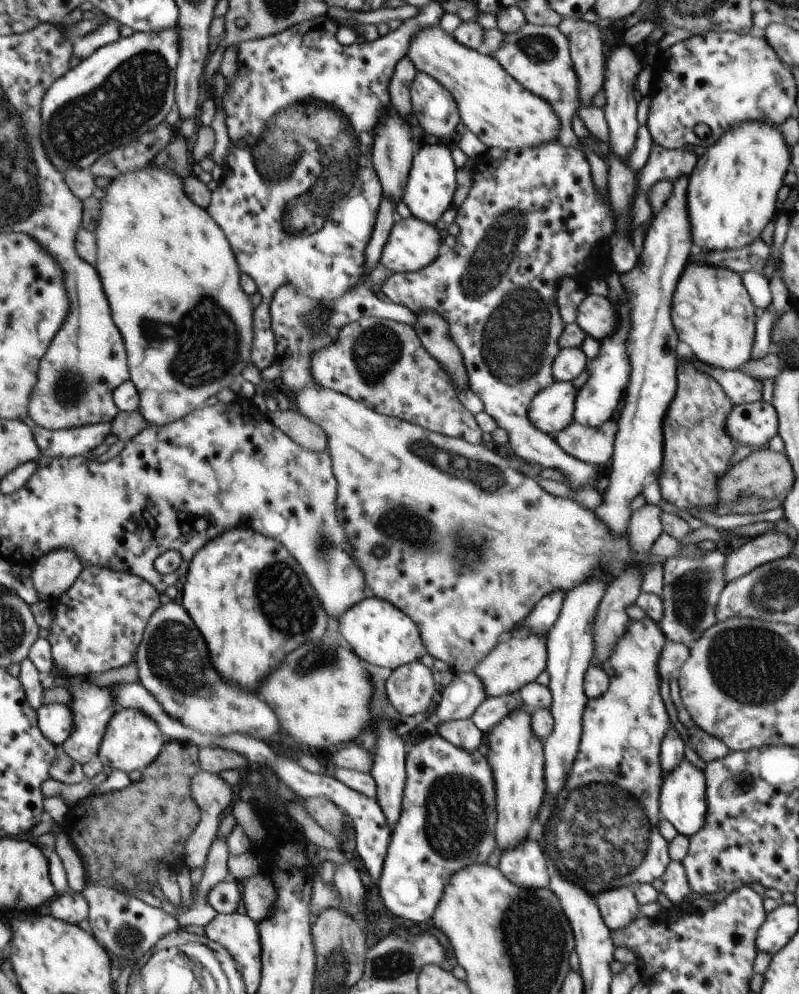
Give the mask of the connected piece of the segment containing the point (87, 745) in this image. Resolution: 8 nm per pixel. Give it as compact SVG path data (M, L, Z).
M68 675L66 679L69 682L67 689L71 694L71 701L66 705L74 714L74 732L63 742L62 748L72 760L83 765L98 756L104 733L112 716L116 714L118 706L116 706L113 688L110 686L97 686L90 681L92 676L77 677L76 675Z

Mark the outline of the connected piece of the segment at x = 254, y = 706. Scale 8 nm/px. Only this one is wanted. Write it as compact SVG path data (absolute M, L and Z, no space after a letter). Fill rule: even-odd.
M175 601L161 604L149 618L135 656L139 681L156 697L170 717L182 722L189 729L215 735L240 733L255 739L266 738L266 740L274 736L280 730L275 712L258 694L226 684L209 662L208 656L209 650L205 638L201 632L198 632L198 627L186 612L183 604Z

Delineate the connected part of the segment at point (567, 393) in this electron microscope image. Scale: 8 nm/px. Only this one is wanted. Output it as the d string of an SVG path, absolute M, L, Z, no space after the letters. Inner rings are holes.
M554 381L529 406L529 419L545 433L560 432L574 421L577 388L570 381Z

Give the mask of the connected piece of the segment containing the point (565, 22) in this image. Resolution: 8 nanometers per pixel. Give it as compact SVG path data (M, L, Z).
M563 18L558 28L568 37L569 51L584 105L600 103L605 77L606 52L596 23Z

